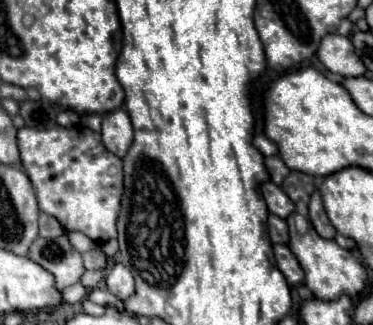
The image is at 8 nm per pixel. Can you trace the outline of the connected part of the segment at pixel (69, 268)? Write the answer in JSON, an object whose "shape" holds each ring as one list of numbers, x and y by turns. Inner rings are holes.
{"shape":[[64,236,56,240,36,238,32,242,32,248,28,250,28,258,48,270,56,280,56,288,60,290,76,284,84,272,80,254,68,244]]}

